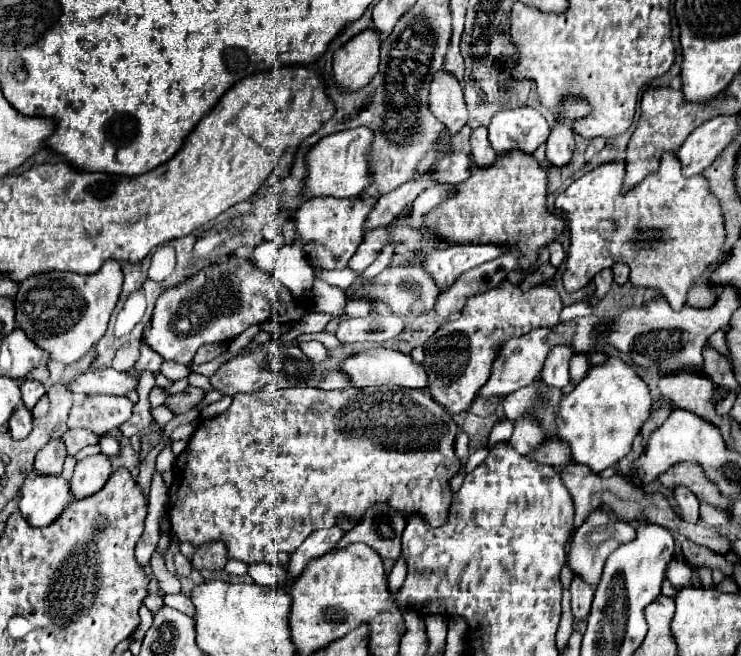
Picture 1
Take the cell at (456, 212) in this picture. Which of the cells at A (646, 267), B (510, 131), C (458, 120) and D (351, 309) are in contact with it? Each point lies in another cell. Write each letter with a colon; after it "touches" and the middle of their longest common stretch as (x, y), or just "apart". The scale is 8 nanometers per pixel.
A: touches (564, 218)
B: touches (515, 150)
C: apart
D: apart

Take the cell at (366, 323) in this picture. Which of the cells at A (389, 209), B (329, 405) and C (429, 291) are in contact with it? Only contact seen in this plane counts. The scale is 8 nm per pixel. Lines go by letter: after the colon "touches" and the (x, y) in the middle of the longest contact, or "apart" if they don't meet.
A: apart
B: apart
C: touches (399, 317)

